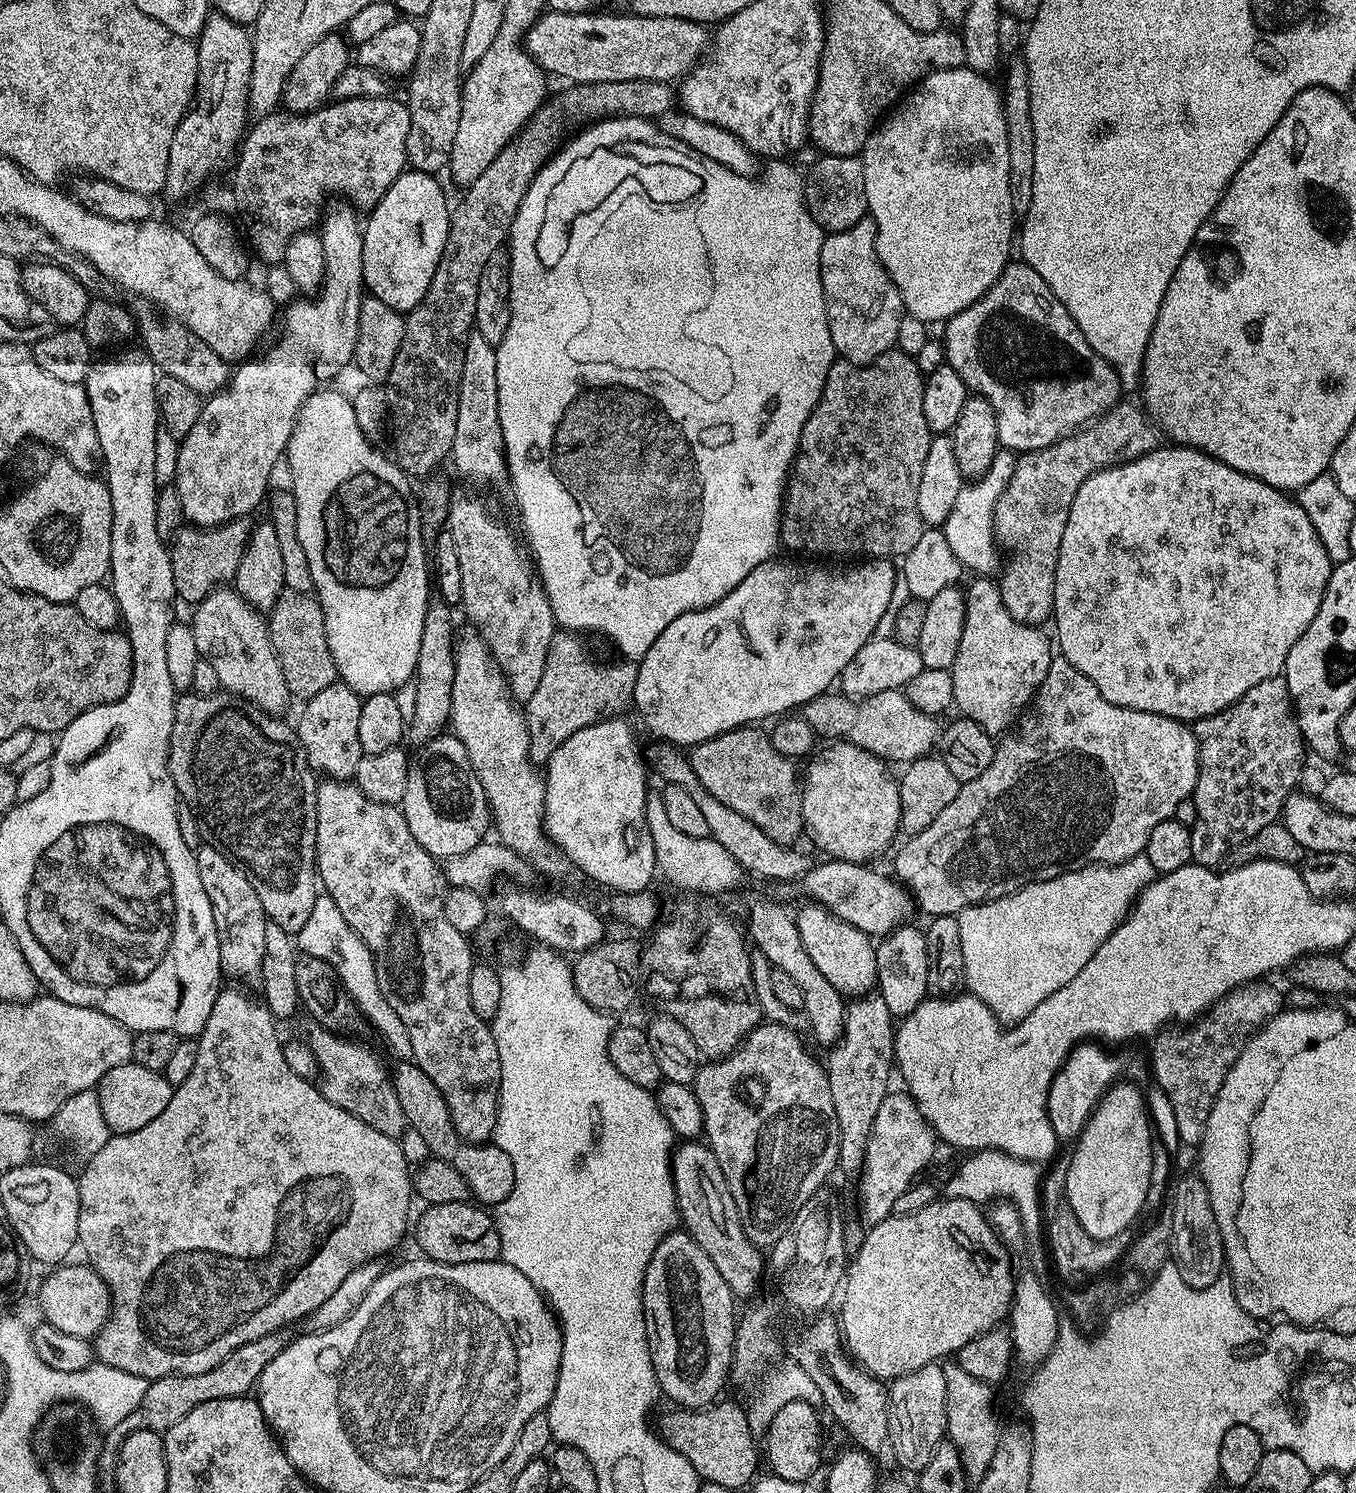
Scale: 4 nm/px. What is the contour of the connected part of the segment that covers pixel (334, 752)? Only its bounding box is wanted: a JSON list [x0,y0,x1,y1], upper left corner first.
[294,682,365,781]

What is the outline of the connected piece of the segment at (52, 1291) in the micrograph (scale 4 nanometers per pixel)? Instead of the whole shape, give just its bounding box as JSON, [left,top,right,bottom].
[40,1262,112,1340]

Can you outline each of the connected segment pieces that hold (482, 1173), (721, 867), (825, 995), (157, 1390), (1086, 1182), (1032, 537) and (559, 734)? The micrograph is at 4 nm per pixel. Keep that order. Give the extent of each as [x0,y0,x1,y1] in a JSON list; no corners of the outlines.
[[391,1062,514,1206],[646,791,742,894],[748,900,846,1045],[106,1331,290,1449],[1066,1082,1154,1242],[992,402,1158,626],[524,630,637,766]]

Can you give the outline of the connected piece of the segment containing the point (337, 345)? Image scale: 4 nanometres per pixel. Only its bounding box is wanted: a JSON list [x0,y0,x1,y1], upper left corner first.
[174,205,366,528]

